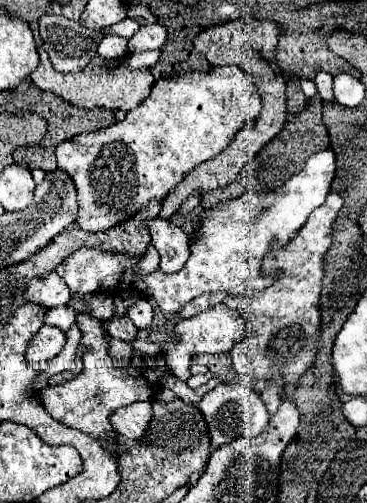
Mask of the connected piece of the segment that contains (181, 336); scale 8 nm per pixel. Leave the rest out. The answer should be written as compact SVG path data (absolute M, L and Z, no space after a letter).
M214 305L212 309L184 319L180 323L176 323L172 329L168 331L160 331L160 333L150 333L148 341L152 343L160 343L160 355L158 361L164 361L164 365L168 367L170 375L174 375L180 381L188 381L190 377L190 363L196 355L202 353L228 353L236 341L240 341L244 337L244 321L240 319L240 315L236 315L234 311L228 311L228 307Z

